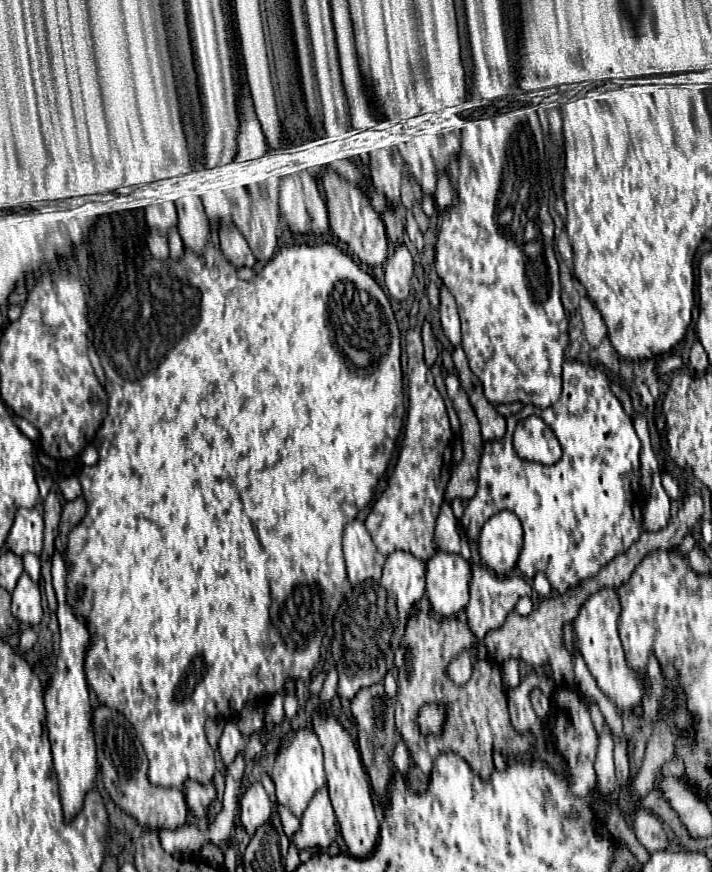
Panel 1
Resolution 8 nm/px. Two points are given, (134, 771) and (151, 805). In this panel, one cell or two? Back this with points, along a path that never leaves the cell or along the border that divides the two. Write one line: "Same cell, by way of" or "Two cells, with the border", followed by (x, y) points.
Same cell, by way of (145, 787)

